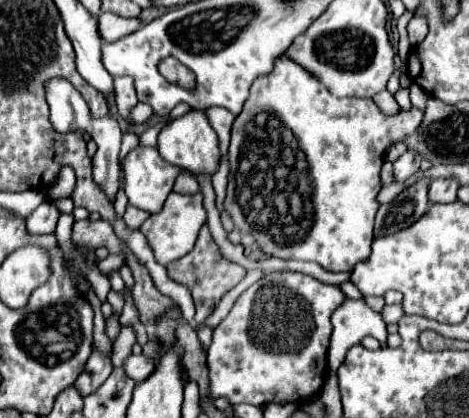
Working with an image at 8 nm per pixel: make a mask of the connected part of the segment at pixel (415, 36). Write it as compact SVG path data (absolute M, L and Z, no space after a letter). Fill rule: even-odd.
M411 18L407 25L407 32L411 46L417 46L428 33L427 20L425 18Z

